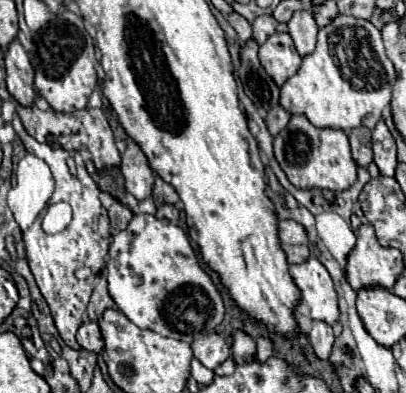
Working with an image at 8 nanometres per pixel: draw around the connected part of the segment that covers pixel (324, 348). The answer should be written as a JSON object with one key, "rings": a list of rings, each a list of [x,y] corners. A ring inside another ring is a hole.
{"rings":[[[314,322],[312,332],[308,334],[308,340],[320,360],[328,360],[332,346],[334,346],[334,334],[332,326],[326,326],[326,322]]]}

